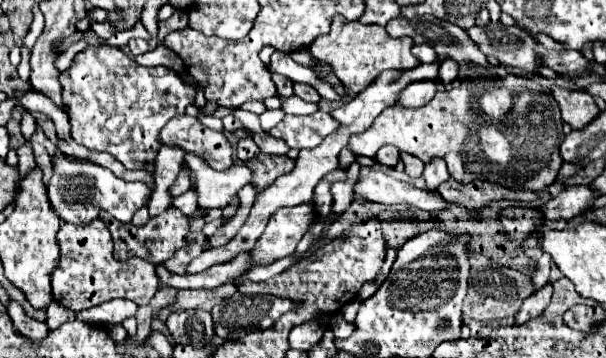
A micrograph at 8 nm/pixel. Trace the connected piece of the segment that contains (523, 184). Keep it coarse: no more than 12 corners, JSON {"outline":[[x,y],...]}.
{"outline":[[449,21],[385,29],[459,63],[457,91],[387,107],[353,153],[443,159],[451,179],[543,191],[565,135],[549,91],[505,81]]}

